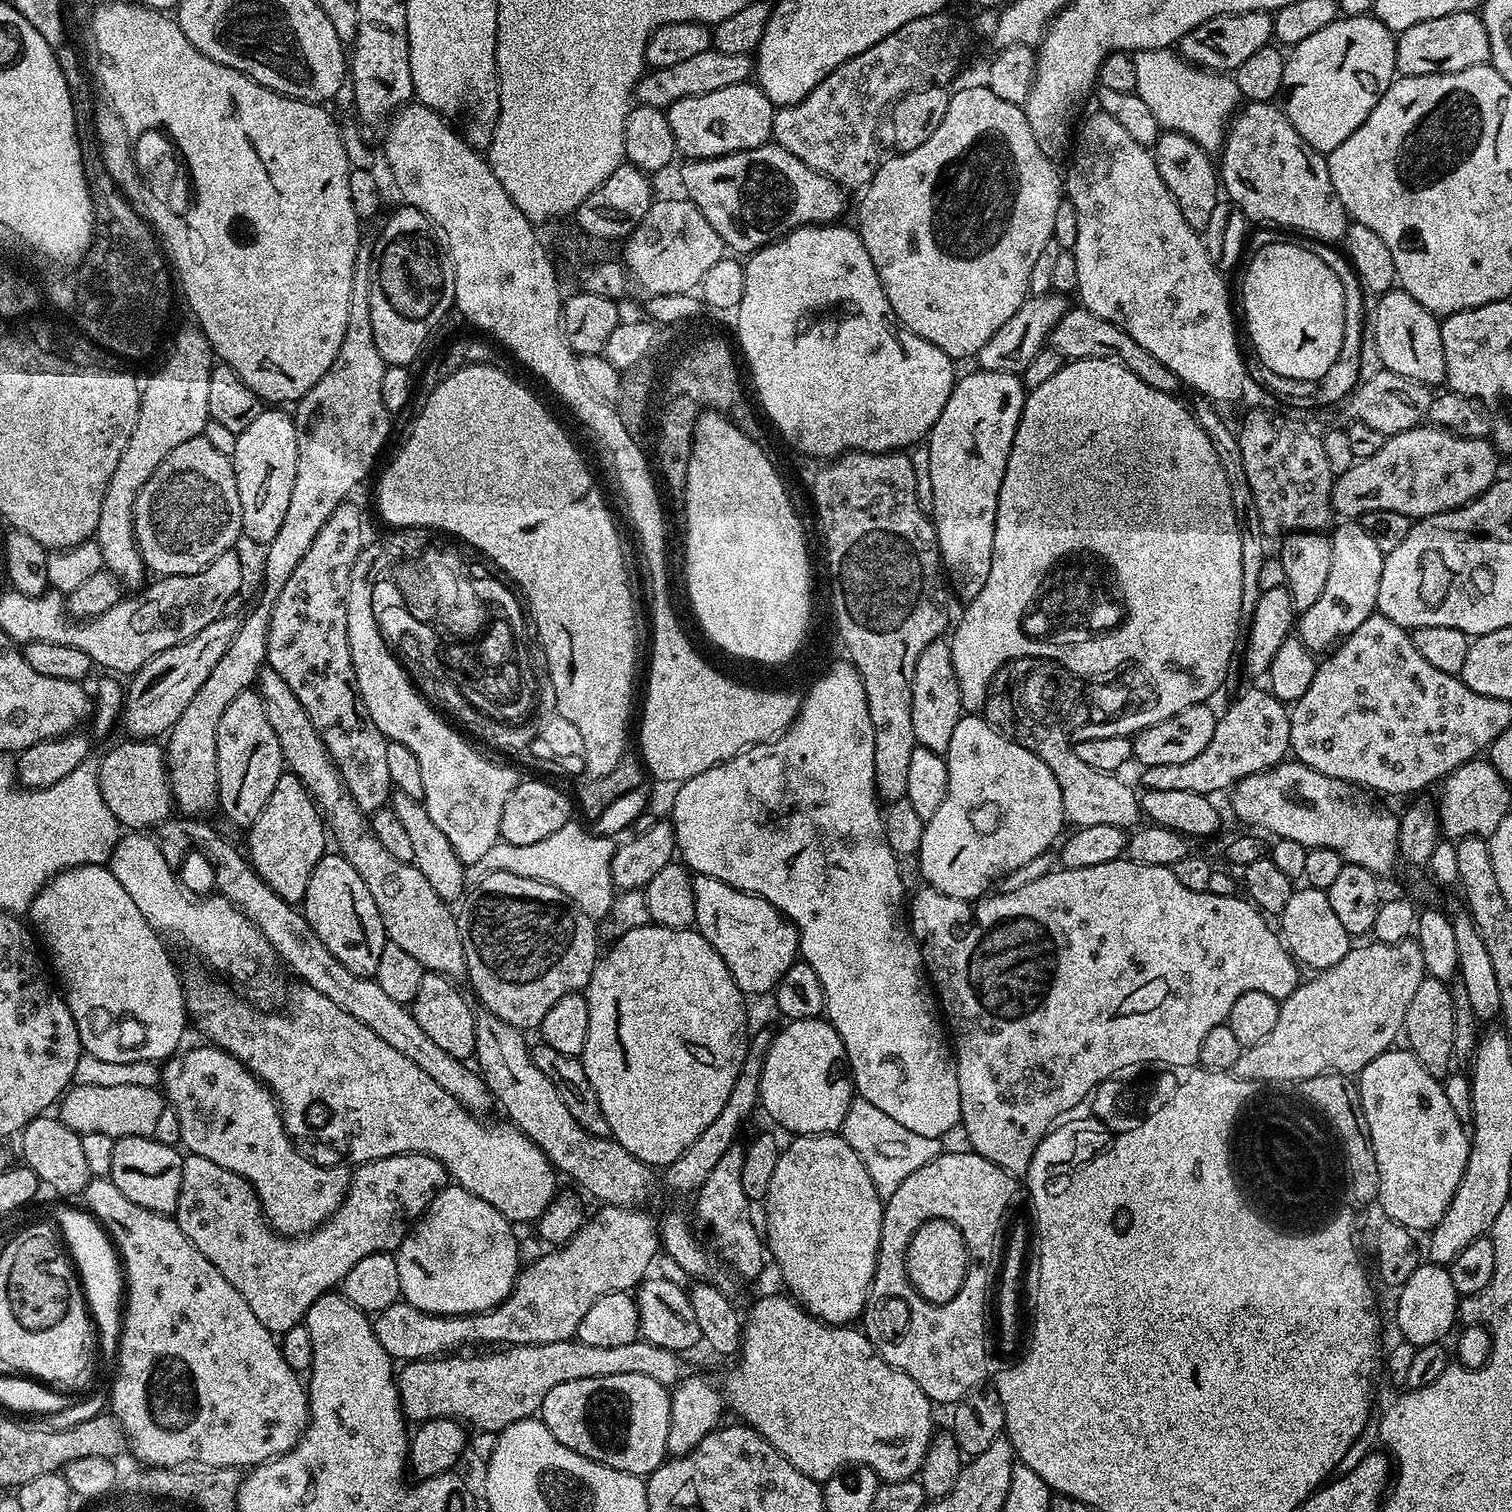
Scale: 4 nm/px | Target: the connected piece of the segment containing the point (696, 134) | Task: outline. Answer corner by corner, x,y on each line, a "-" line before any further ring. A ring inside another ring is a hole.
745,82
738,86
725,86
722,90
714,90
711,94
682,98
670,105
666,115
672,127
677,153
681,157
684,156
688,160
712,160
715,156
750,150
769,143
772,140
776,108
770,102
770,98
766,98
759,83

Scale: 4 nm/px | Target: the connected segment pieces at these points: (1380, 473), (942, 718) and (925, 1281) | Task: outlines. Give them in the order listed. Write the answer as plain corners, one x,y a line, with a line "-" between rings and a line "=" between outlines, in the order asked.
1417,426
1387,437
1382,450
1370,454
1370,458
1352,463
1350,470
1339,473
1332,485
1333,513
1340,518
1359,518
1374,510
1398,510
1398,514
1423,518
1448,512
1452,508
1461,508
1496,483
1498,452
1487,439
1461,436
1439,426
1424,427
=
943,639
934,640
919,655
911,680
911,722
917,745
945,753
963,714
960,683
954,674
951,645
=
928,1220
910,1238
904,1255
908,1283
923,1300
945,1304
958,1294
968,1273
968,1247
960,1228
948,1220

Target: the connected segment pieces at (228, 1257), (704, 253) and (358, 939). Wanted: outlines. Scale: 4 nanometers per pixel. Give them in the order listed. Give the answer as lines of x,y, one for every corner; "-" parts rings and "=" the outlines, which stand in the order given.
417,1152
367,1160
355,1170
357,1172
353,1171
348,1181
344,1201
326,1223
303,1236
282,1236
265,1218
258,1194
246,1178
234,1174
234,1170
222,1170
222,1166
206,1158
188,1154
182,1165
182,1186
174,1219
182,1234
186,1234
186,1238
190,1238
194,1247
204,1255
206,1262
210,1262
210,1266
214,1266
214,1270
218,1270
218,1274
242,1294
246,1306
254,1310
254,1318
258,1318
269,1332
282,1334
301,1323
316,1299
333,1291
344,1276
362,1262
362,1258
370,1258
370,1254
379,1252
395,1253
416,1221
427,1213
428,1203
450,1180
442,1162
=
687,198
657,199
646,210
646,218
623,241
622,263
627,275
645,288
648,296
691,293
699,289
702,278
714,262
725,259
726,249
718,230
=
325,854
318,866
314,866
310,874
310,886
306,886
302,901
302,913
313,928
314,934
322,940
322,945
326,946
326,950
330,950
330,954
334,954
334,958
338,958
338,962
342,962
342,966
346,966
346,970
350,970
350,974
375,977
378,958
382,958
386,943
384,923
378,914
378,906
374,906
370,890
366,890
366,882
362,882
358,870
354,870
354,866
350,866
344,856

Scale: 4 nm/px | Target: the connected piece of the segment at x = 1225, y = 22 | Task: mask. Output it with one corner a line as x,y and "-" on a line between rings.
1250,11
1238,15
1215,16
1190,30
1178,42
1178,51
1190,64
1209,71
1234,72
1251,54
1269,45
1273,39
1272,16
1267,12

